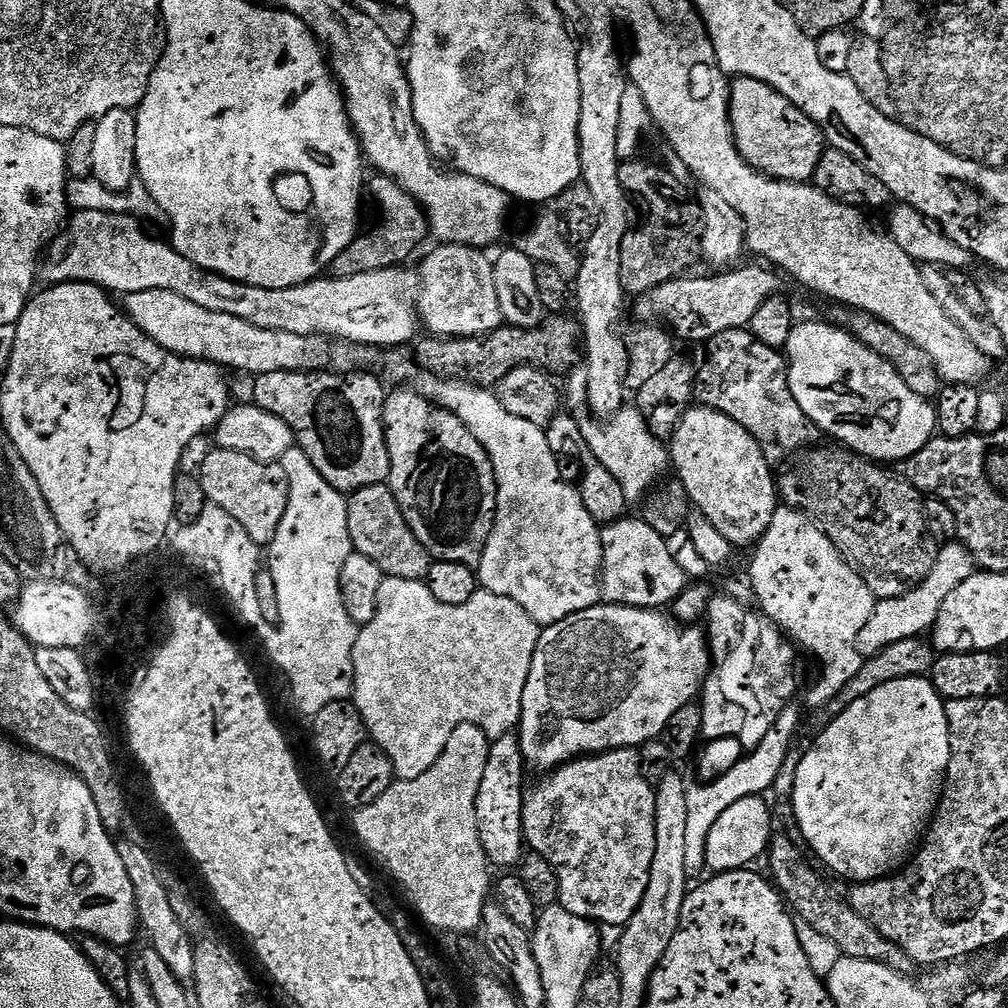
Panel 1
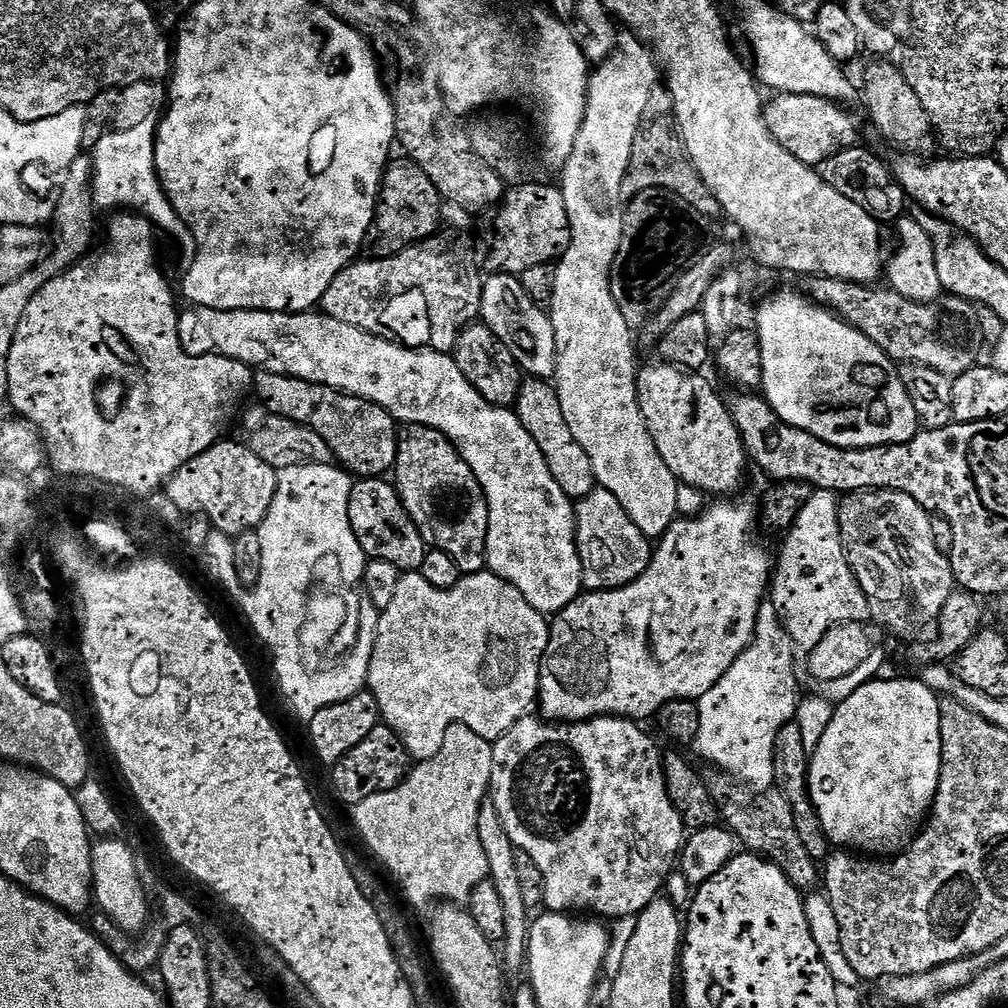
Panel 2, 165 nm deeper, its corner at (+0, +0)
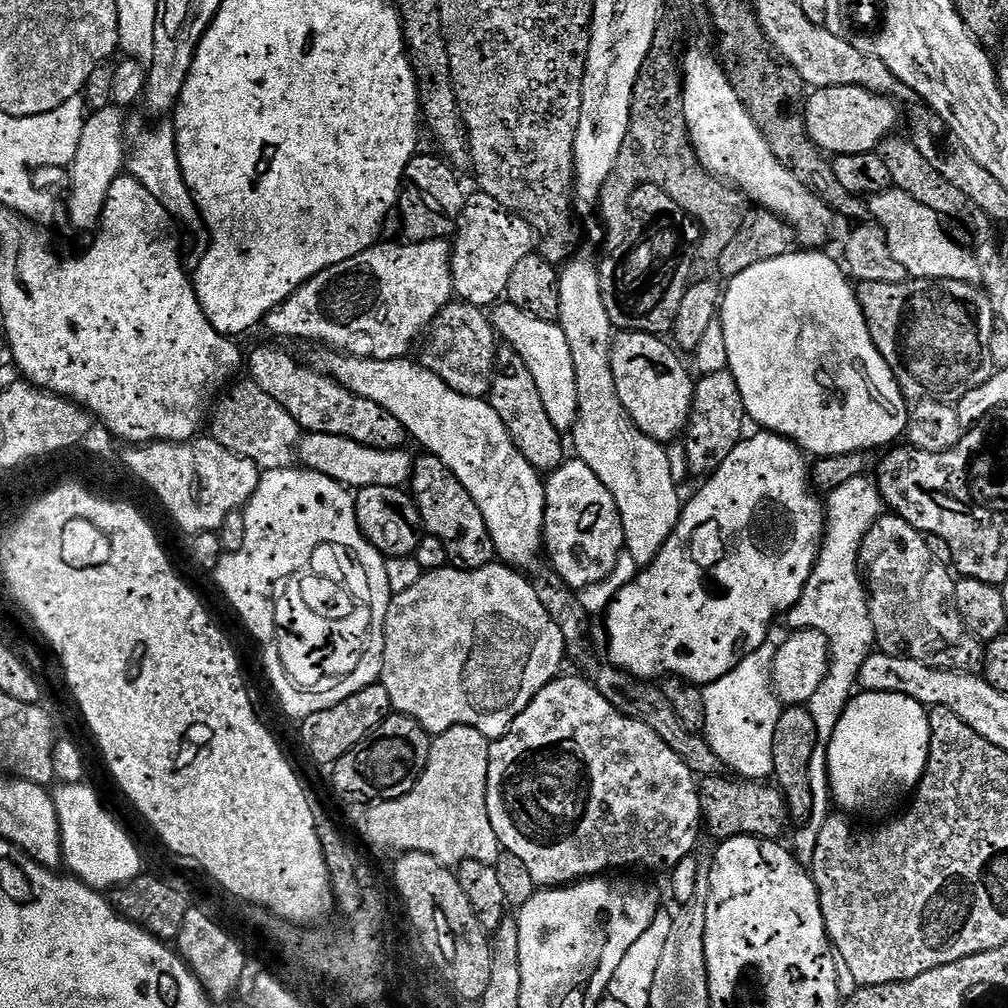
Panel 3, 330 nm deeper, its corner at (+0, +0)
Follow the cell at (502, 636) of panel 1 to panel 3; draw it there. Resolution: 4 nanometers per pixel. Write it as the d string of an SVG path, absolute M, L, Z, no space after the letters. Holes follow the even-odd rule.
M493 562L484 568L475 568L469 572L465 572L463 568L449 566L440 568L436 572L425 572L422 578L418 578L418 582L414 582L414 586L410 586L410 590L402 590L402 594L393 596L392 601L388 604L388 613L384 623L384 657L382 658L379 683L386 686L393 709L399 715L414 718L430 734L439 734L454 726L465 724L478 730L491 742L505 736L510 730L514 718L518 718L518 714L522 714L522 710L526 710L526 706L530 706L530 702L534 702L536 695L551 680L555 680L561 675L560 667L563 666L564 660L566 661L562 630L558 630L554 618L550 618L546 606L542 606L536 593L535 583L531 579L527 580L524 576L527 575L521 574L517 569L503 562Z

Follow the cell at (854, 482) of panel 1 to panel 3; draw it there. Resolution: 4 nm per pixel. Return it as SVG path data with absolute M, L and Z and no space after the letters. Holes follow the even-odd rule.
M885 514L878 517L860 547L860 567L866 581L868 609L876 631L875 647L891 656L911 656L931 668L951 668L957 672L981 671L985 645L964 625L956 605L956 580L950 568L940 565L930 554L925 533L918 531L901 516Z

